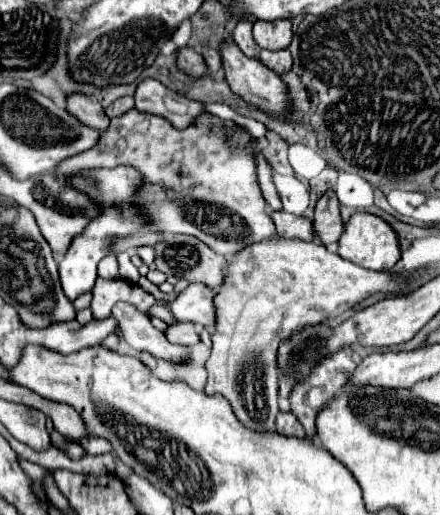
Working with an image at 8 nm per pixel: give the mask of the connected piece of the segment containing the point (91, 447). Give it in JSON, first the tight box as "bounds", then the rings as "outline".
{"bounds":[67,438,111,454],"outline":[[[67,438],[69,442],[75,442],[79,444],[87,454],[105,454],[105,452],[111,452],[111,444],[103,438],[85,438],[85,440],[73,440],[73,438]]]}

